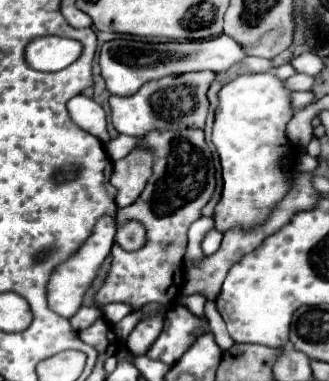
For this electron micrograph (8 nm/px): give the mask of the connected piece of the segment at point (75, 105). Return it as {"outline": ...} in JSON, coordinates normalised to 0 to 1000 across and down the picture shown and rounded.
{"outline":[[[243,247],[243,252],[225,252],[213,268],[207,268],[207,294],[219,304],[219,315],[261,346],[274,346],[280,357],[304,362],[316,383],[328,383],[328,336],[322,336],[322,299],[316,299],[316,283],[286,268],[280,257]]]}

